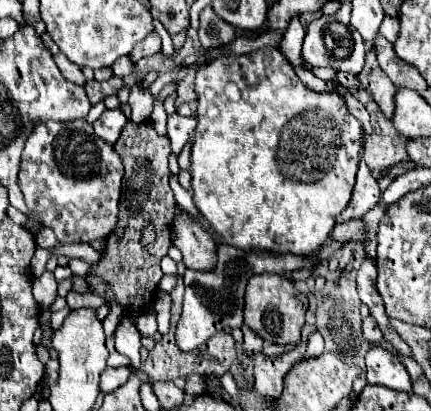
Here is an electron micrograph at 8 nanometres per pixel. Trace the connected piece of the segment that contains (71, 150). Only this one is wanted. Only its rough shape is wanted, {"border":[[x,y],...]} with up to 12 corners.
{"border":[[86,120],[40,122],[26,206],[58,242],[116,226],[122,160]]}

